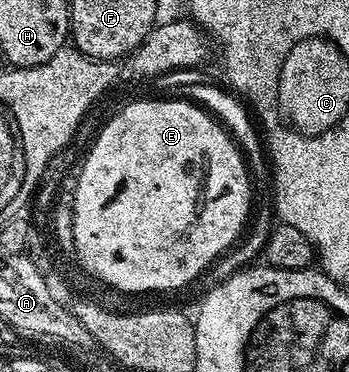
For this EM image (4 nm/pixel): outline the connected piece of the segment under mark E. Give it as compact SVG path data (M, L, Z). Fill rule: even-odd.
M141 99L138 103L129 103L101 132L85 159L85 164L77 171L78 185L74 190L73 235L76 258L97 280L104 276L110 283L120 287L140 288L144 293L151 291L173 291L176 287L185 287L205 266L212 264L218 257L224 256L238 242L237 234L247 227L245 218L250 218L249 191L251 178L246 158L233 141L225 127L197 103L179 99Z

